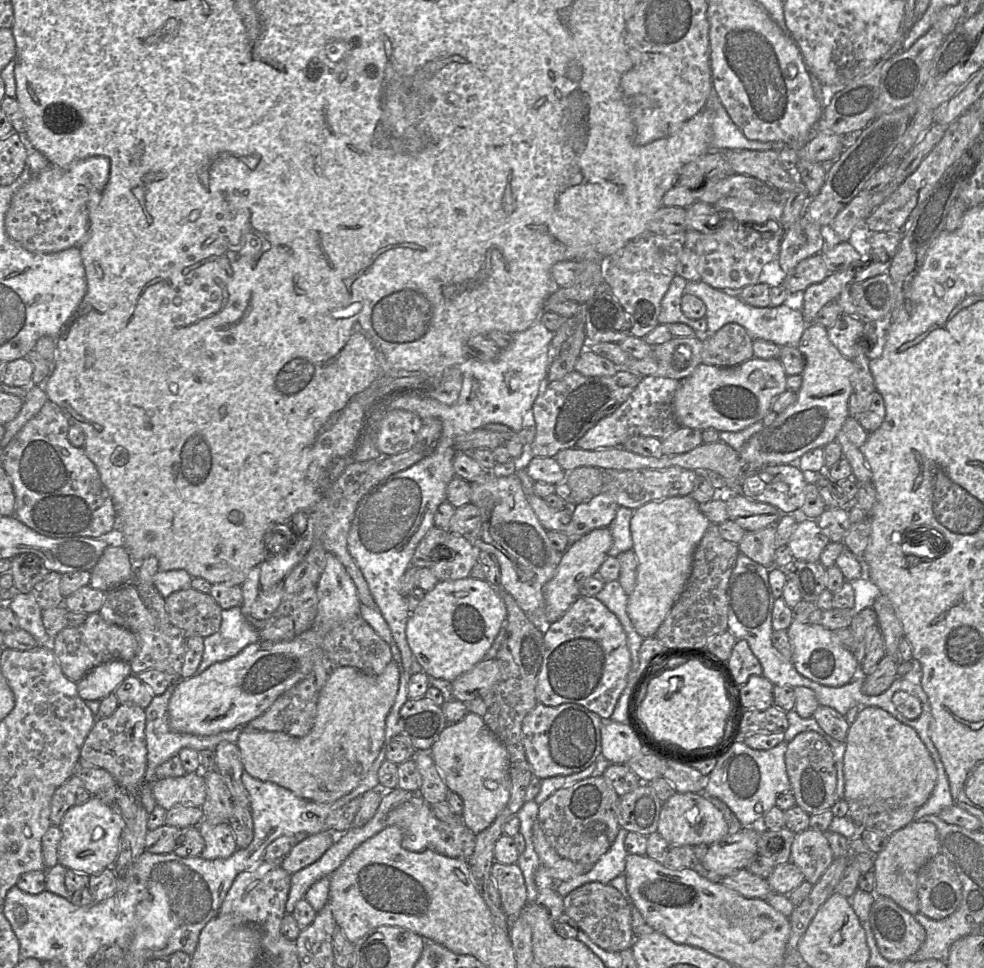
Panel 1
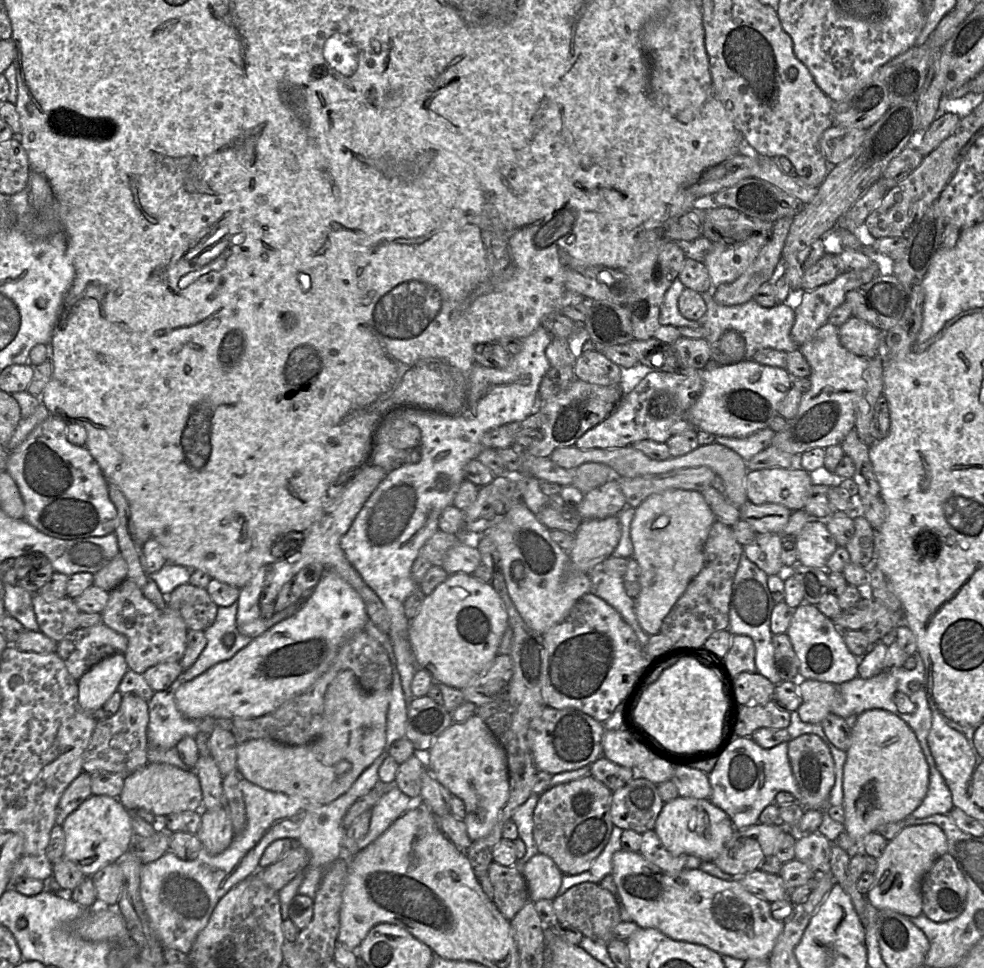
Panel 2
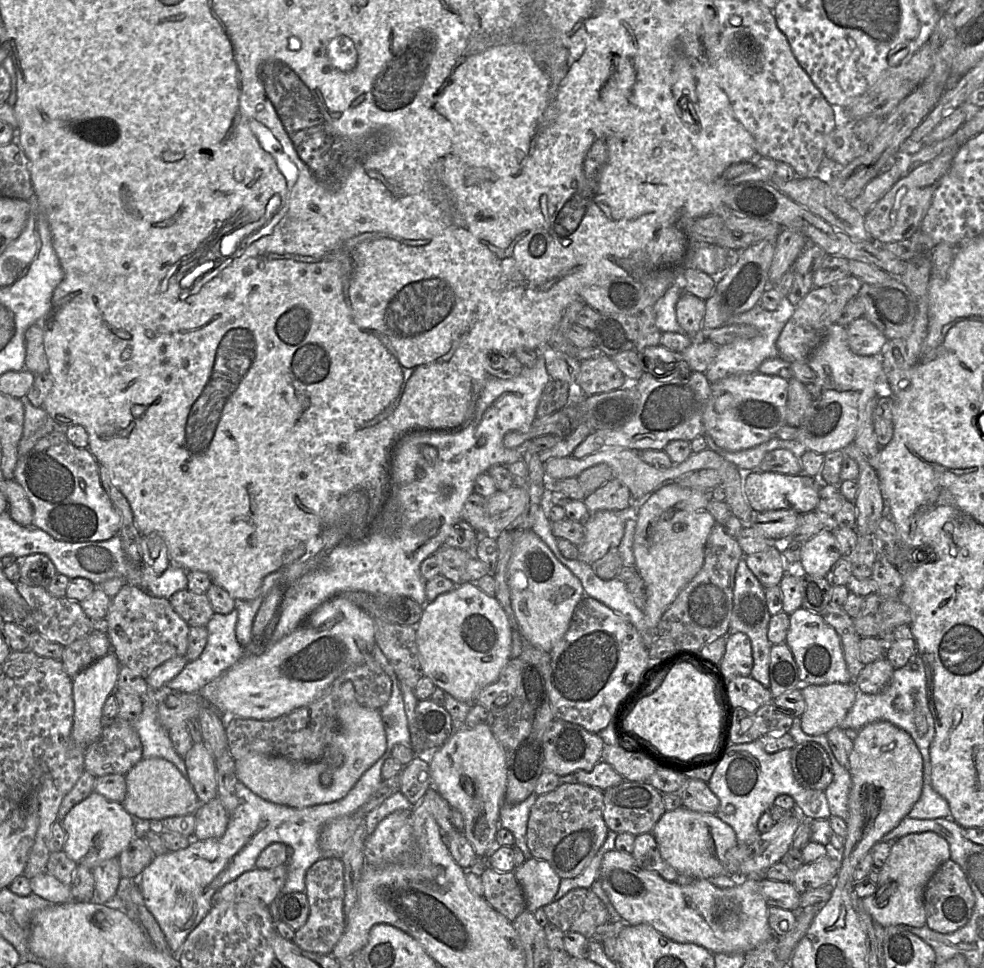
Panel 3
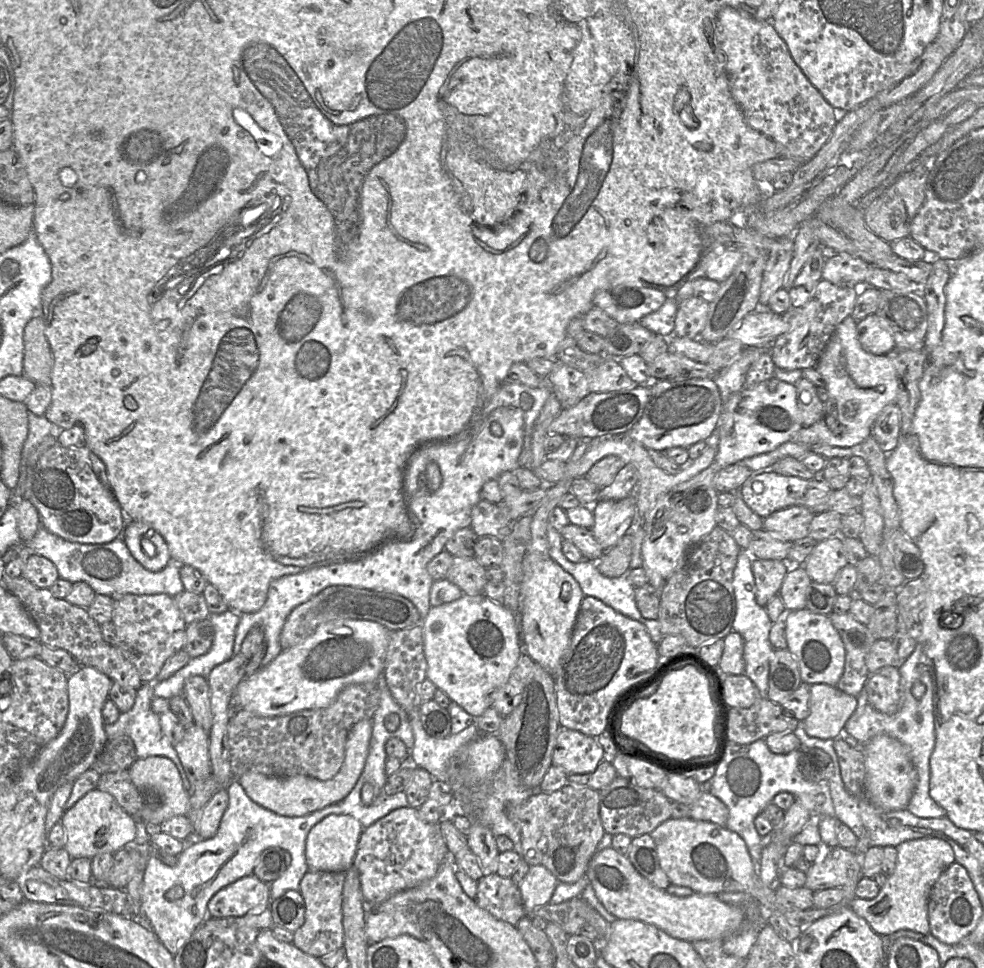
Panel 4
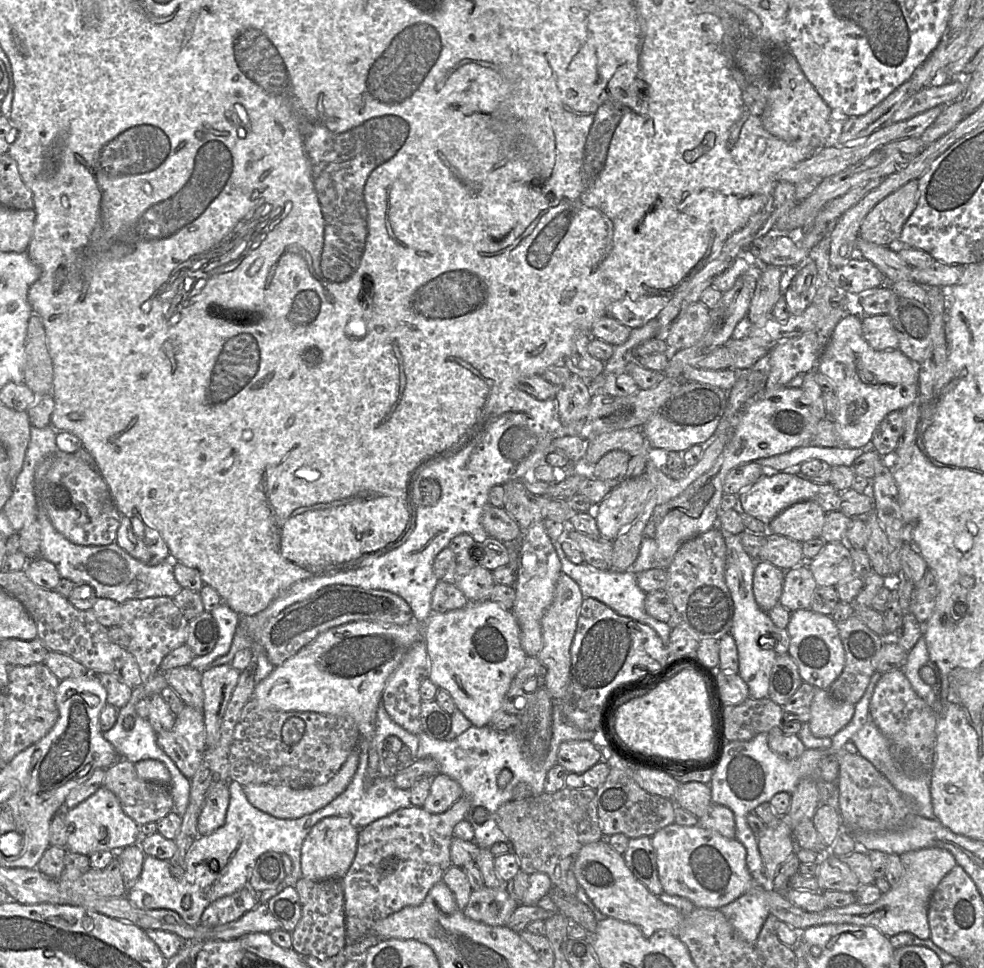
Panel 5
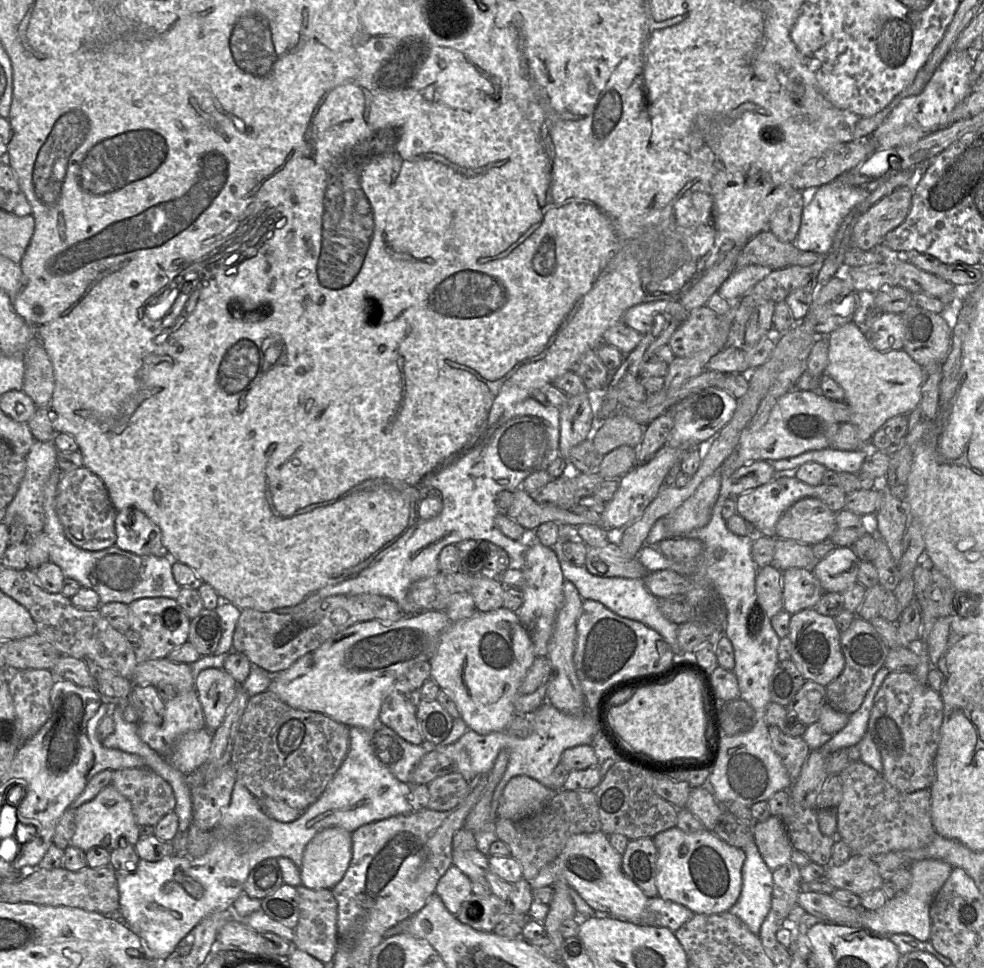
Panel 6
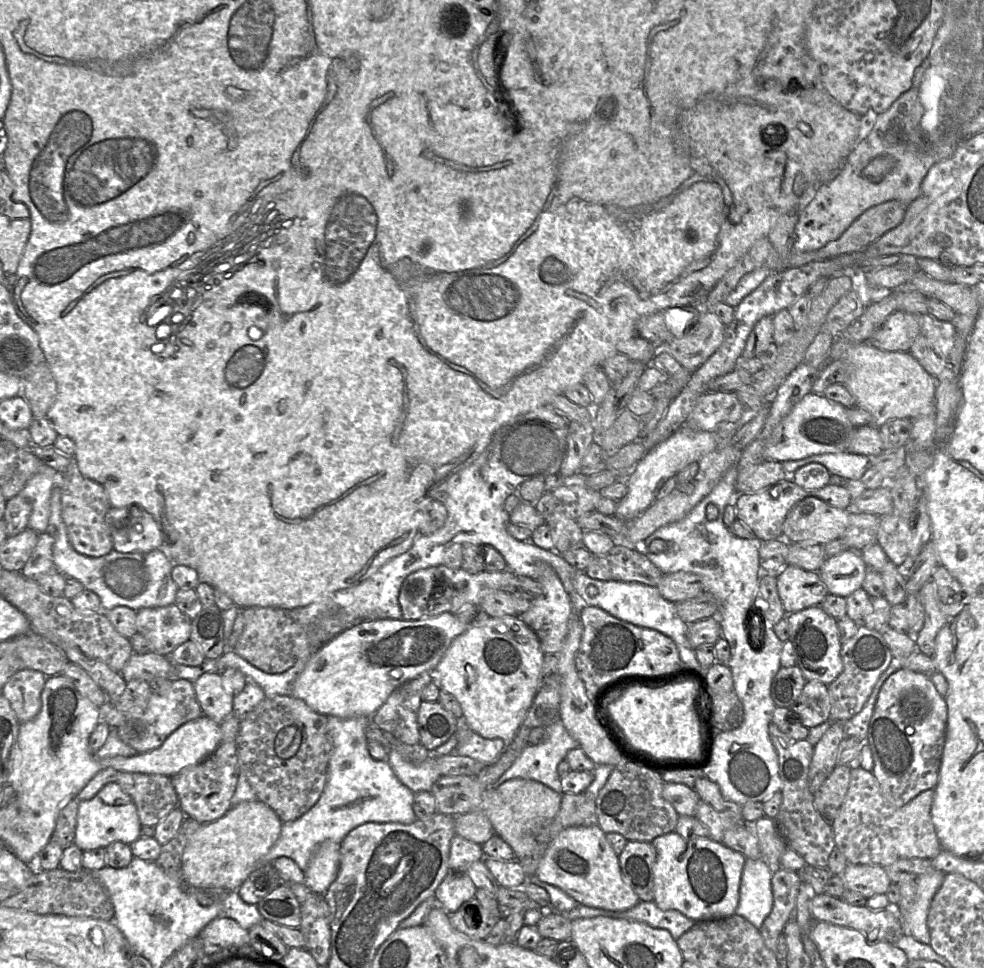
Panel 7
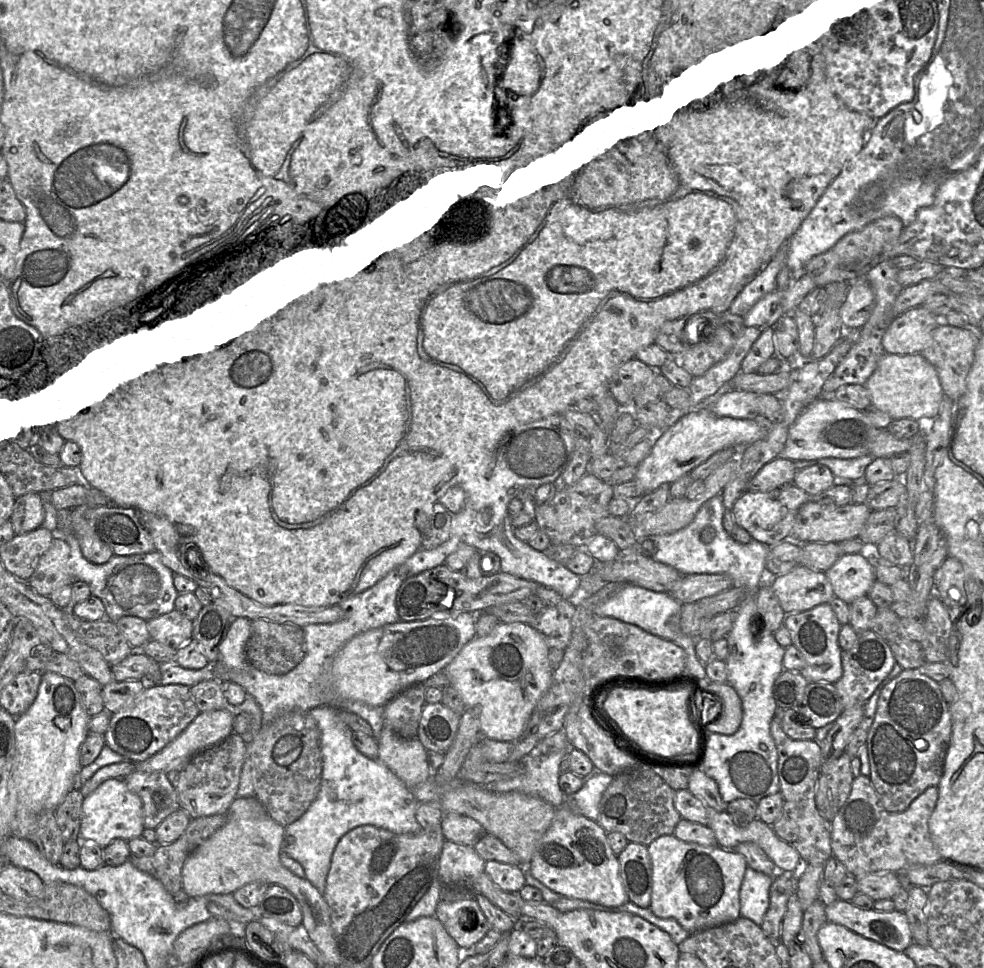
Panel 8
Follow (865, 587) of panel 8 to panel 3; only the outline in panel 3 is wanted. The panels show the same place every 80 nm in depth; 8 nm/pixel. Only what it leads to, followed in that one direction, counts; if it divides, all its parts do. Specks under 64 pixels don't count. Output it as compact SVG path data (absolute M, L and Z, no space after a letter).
M822 530L803 543L800 562L806 574L825 578L841 557L833 531Z

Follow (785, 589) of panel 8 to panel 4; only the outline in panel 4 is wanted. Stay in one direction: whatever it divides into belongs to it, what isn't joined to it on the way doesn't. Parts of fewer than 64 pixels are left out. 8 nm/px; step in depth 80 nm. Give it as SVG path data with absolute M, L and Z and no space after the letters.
M804 566L793 567L787 572L779 595L788 612L806 608L806 590L811 582Z

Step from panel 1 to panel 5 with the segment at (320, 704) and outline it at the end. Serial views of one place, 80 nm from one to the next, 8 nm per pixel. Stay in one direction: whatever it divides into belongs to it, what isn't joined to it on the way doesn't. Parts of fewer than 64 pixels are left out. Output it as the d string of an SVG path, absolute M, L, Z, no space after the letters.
M354 748L336 775L323 785L299 790L286 786L272 786L268 784L254 783L242 787L248 801L257 809L279 819L298 819L325 807L345 791L357 770L359 756L359 749Z

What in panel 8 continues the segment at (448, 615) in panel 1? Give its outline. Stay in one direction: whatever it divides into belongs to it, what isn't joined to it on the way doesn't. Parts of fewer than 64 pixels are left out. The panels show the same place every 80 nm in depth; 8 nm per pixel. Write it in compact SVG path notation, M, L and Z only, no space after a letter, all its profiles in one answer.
M500 622L487 636L475 636L472 640L465 644L457 656L447 665L443 671L441 671L447 674L450 681L450 686L452 686L459 693L464 703L465 709L471 710L479 718L482 738L488 738L499 742L514 742L520 737L528 720L531 717L534 708L542 696L547 692L552 681L554 669L552 669L549 663L549 650L550 648L548 647L543 635L531 625L522 622Z

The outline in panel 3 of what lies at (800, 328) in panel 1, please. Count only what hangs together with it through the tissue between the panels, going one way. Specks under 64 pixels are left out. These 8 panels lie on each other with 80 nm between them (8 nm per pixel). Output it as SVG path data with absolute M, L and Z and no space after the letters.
M783 297L775 311L767 311L758 304L749 311L732 318L729 324L751 325L757 329L758 333L753 338L735 340L730 344L719 346L715 359L705 372L705 376L710 384L714 384L729 376L756 372L765 360L779 357L776 346L777 339L795 310L796 307L788 301L787 297Z

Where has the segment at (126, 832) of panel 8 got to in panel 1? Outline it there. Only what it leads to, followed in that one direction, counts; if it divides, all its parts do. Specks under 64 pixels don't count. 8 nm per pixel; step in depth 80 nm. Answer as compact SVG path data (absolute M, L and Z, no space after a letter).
M92 795L83 804L69 808L59 826L62 836L58 849L58 864L88 876L113 867L125 826L126 821L118 811L96 795Z

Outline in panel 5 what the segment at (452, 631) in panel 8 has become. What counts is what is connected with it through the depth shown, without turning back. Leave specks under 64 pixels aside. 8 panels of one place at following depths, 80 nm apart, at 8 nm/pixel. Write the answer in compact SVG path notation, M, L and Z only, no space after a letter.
M355 621L319 634L294 656L255 684L252 697L262 706L280 711L309 711L325 715L347 715L354 719L360 740L371 742L377 709L390 675L398 668L410 647L424 636L424 624L412 621L406 625L383 625L372 621Z

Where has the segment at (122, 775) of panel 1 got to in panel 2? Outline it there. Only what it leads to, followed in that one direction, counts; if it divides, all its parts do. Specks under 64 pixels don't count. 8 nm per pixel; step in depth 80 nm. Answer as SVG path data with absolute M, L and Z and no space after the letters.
M122 695L118 710L96 722L83 753L83 771L90 775L94 772L109 772L125 777L146 765L148 763L147 726L147 702L136 696Z

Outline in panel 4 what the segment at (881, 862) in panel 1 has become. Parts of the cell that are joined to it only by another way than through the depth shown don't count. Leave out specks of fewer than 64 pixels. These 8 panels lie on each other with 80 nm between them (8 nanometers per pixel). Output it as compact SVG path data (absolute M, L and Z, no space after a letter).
M936 837L907 840L895 848L897 850L895 870L887 877L879 894L870 900L854 898L849 906L880 936L889 936L899 930L912 930L927 935L930 933L929 893L940 875L955 862L954 851L948 842Z

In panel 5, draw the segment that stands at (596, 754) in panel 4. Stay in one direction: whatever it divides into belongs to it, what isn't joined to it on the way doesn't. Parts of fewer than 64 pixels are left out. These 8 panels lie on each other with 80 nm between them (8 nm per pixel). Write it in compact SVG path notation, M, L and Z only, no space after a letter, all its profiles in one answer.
M566 741L558 749L557 764L568 773L582 774L601 762L601 758L592 741Z

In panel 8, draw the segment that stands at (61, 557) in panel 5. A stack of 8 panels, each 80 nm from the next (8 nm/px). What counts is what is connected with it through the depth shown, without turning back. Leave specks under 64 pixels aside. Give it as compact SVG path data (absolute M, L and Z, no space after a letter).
M69 512L58 514L59 533L55 537L63 538L70 547L70 556L68 566L74 579L86 582L91 590L92 595L101 599L106 618L112 622L118 621L123 616L136 616L145 621L167 614L175 609L175 599L178 592L173 584L174 573L170 568L163 564L161 555L156 550L145 554L134 555L115 555L103 564L95 564L88 561L82 554L79 542L75 534L69 527Z

